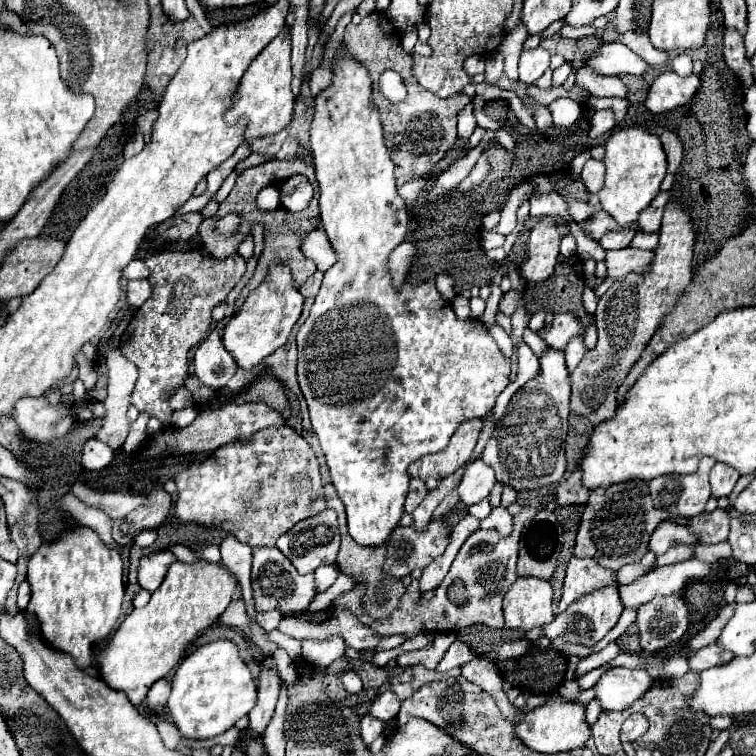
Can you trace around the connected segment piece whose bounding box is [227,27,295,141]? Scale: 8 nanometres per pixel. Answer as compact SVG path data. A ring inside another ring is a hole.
M285 27L249 65L241 85L237 89L235 101L227 111L227 121L237 121L241 115L247 115L249 127L245 131L245 141L275 135L285 129L293 119L295 97L291 93L291 37Z

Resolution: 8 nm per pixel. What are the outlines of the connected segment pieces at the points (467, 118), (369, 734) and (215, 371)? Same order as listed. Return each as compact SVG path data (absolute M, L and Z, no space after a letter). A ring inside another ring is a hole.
M469 103L467 107L463 109L463 113L459 113L459 125L457 125L459 137L469 139L475 127L477 127L477 123L475 123L475 117L473 117L473 103Z
M363 715L363 717L361 717L361 727L359 727L363 743L365 743L365 745L373 743L373 741L383 733L383 727L385 727L385 725L379 723L379 719L375 719L375 717L371 717L371 715Z
M217 329L211 331L211 335L195 351L193 365L195 365L197 379L211 389L225 387L227 381L237 371L237 363L233 355L223 347L221 335Z

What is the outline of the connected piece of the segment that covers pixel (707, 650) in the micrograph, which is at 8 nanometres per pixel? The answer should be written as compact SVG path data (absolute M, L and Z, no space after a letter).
M711 643L703 649L697 649L693 653L693 657L689 657L689 665L691 665L691 671L703 671L703 669L709 669L715 665L725 665L731 659L733 659L731 651L719 647L717 643Z

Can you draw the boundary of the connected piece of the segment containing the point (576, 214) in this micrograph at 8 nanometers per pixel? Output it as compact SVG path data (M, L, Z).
M570 199L570 213L574 221L582 222L587 216L592 215L595 212L601 211L602 207L600 204L591 205L589 203L582 203Z

